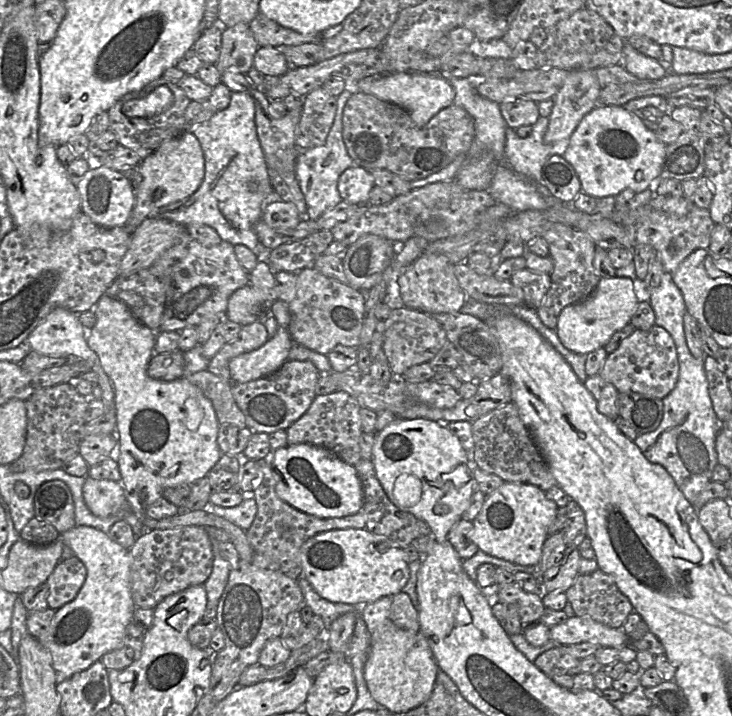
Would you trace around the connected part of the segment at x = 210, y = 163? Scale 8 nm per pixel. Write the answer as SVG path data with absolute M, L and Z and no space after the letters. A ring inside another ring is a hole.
M232 92L226 109L188 131L196 136L203 150L203 182L190 197L159 208L155 217L186 227L192 224L210 226L220 237L222 235L224 239L248 247L257 255L258 262L268 263L271 250L260 244L254 226L262 219L264 206L281 199L271 185L265 155L257 136L253 97L247 92Z

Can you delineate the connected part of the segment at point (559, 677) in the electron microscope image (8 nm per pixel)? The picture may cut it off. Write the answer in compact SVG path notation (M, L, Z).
M558 645L540 654L534 665L557 685L572 689L581 660L568 652L568 646Z

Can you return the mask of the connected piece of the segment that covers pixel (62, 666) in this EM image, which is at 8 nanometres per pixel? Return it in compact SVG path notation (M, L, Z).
M75 525L62 533L60 540L85 565L86 579L77 596L55 611L45 639L41 641L51 655L57 683L89 668L104 654L120 647L136 609L130 586L129 549L91 526Z

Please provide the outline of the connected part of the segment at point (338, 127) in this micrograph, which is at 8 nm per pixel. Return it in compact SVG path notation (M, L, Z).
M345 90L337 97L335 118L324 145L301 151L297 158L296 178L307 204L307 219L316 220L342 201L337 187L338 179L345 170L354 166L342 137L342 116L344 107L353 94Z

